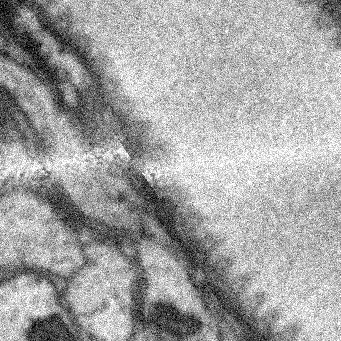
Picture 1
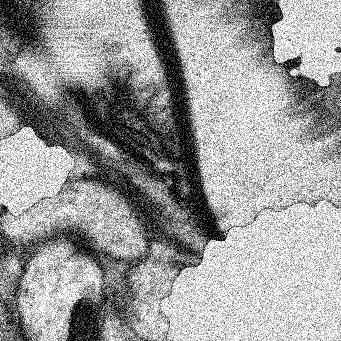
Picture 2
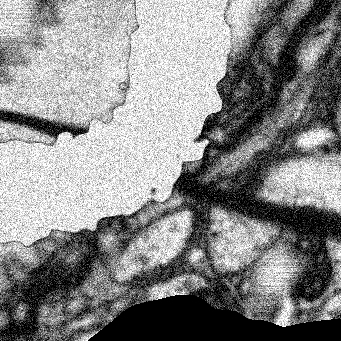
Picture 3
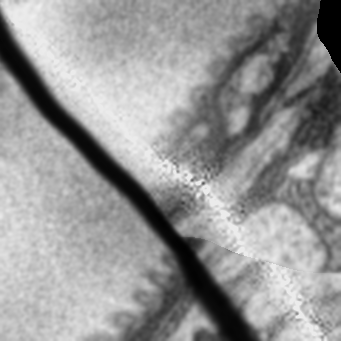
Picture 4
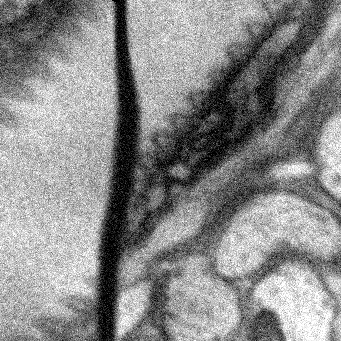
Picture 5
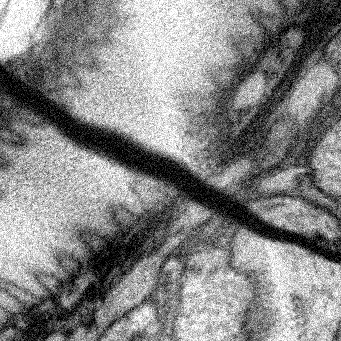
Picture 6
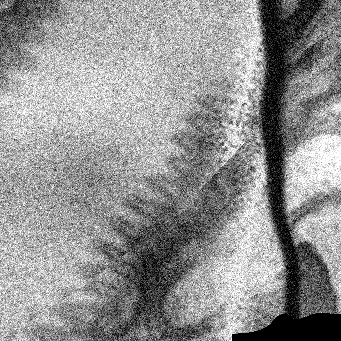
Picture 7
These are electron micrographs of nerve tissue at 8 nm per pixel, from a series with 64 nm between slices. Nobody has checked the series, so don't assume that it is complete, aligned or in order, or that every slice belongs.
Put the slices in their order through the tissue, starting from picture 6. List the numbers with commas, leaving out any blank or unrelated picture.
6, 2, 3, 5, 7, 4, 1

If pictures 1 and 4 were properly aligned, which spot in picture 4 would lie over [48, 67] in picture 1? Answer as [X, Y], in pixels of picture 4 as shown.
[261, 92]

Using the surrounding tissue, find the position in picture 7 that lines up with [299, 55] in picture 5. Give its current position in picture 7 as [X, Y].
[299, 26]

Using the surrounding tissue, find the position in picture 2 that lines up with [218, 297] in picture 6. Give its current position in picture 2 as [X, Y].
[155, 287]

